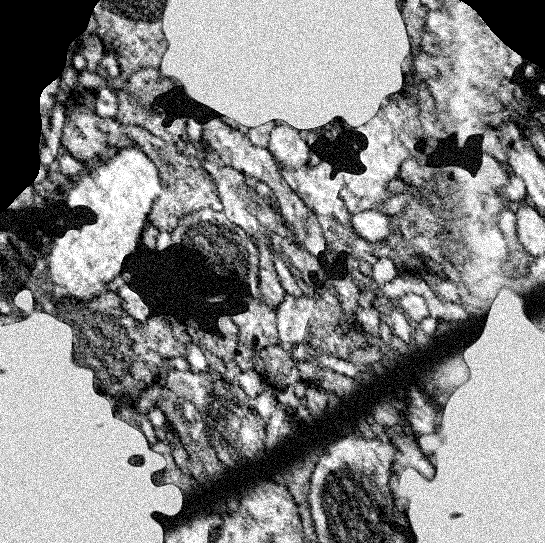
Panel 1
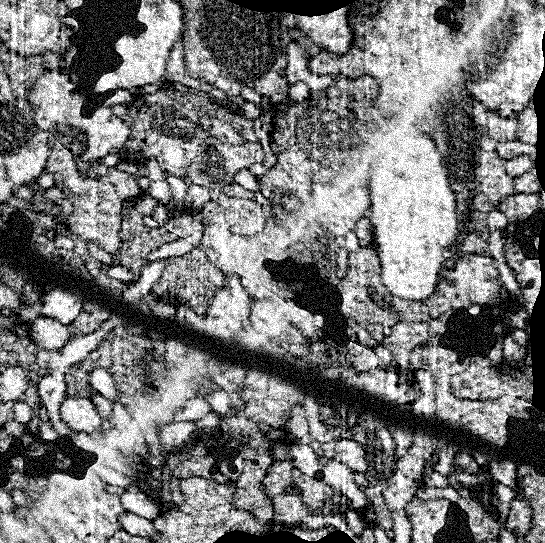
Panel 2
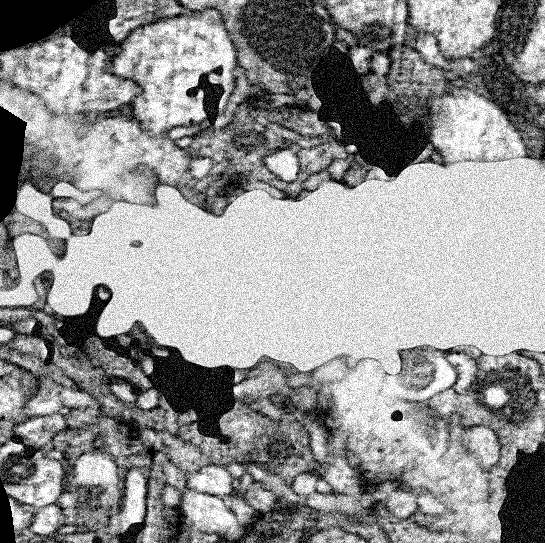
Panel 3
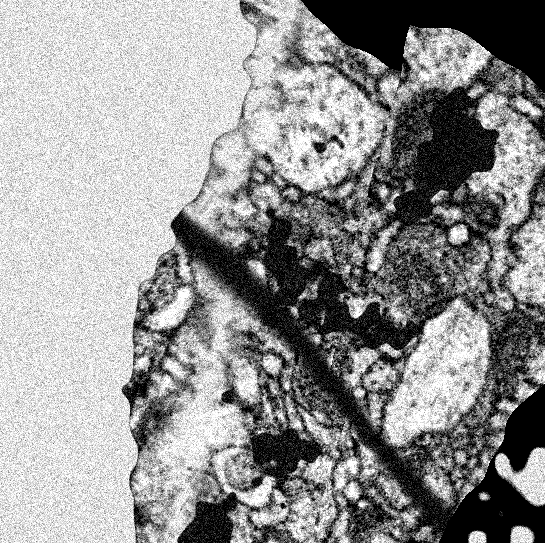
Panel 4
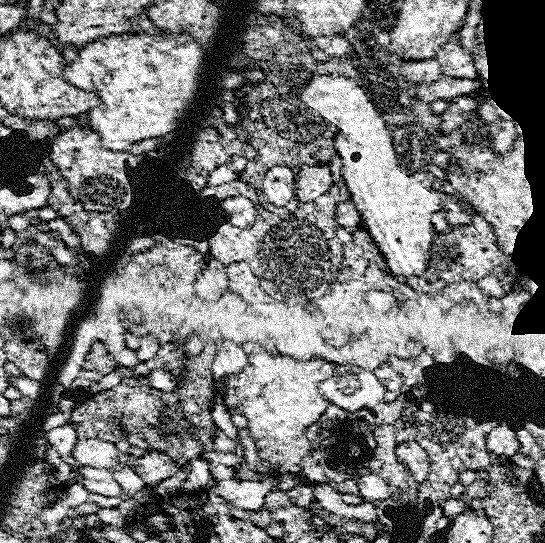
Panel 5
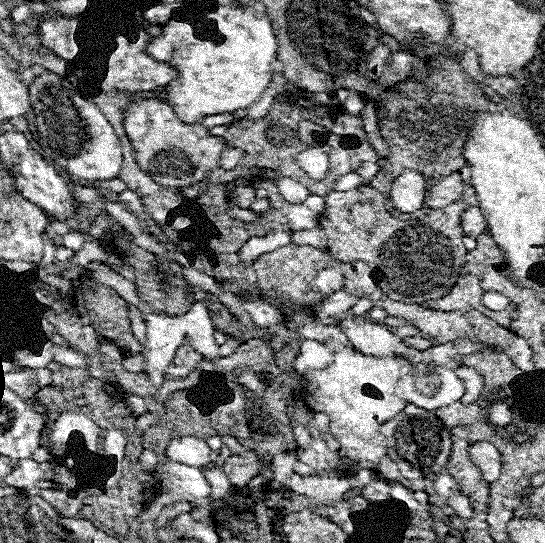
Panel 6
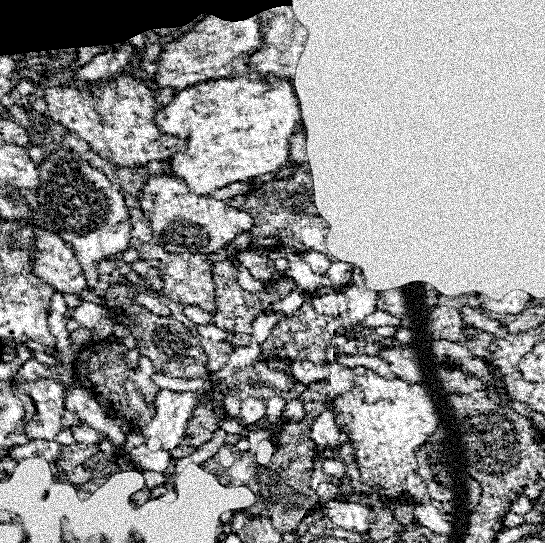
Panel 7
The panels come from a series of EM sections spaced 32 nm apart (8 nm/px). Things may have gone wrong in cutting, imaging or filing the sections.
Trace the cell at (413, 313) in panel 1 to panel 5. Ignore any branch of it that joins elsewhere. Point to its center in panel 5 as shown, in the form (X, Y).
(150, 346)

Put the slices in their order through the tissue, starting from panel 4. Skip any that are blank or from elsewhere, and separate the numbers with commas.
4, 3, 6, 5, 7, 2, 1

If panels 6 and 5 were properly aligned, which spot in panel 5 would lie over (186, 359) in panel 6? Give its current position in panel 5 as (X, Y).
(97, 364)

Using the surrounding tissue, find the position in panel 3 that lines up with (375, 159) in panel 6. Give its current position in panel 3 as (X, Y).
(345, 155)

